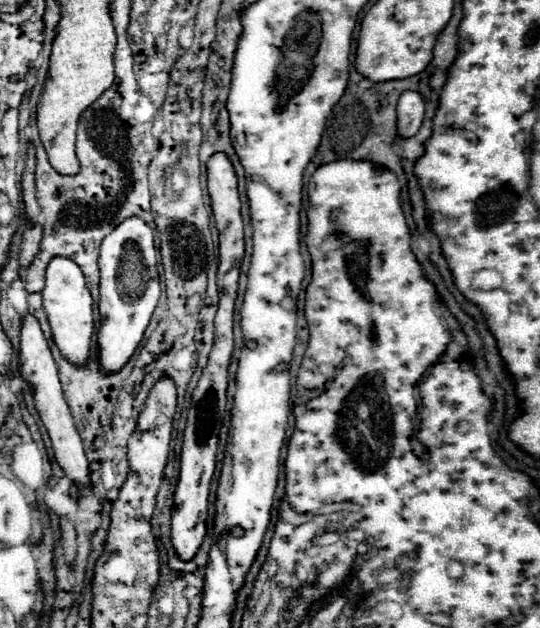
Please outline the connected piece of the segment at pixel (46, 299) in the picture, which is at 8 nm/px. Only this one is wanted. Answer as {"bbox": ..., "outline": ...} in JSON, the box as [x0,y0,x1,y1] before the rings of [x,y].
{"bbox":[42,256,94,364],"outline":[[[54,256],[46,268],[46,286],[42,290],[42,304],[48,314],[48,322],[52,326],[52,338],[60,348],[66,360],[74,364],[84,364],[90,354],[90,338],[94,330],[94,316],[92,316],[92,296],[86,288],[84,274],[80,266],[64,256]]]}

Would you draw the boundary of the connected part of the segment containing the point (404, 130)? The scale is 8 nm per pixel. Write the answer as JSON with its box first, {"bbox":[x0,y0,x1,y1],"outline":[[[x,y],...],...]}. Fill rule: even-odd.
{"bbox":[398,92,424,138],"outline":[[[404,92],[398,100],[398,136],[412,138],[424,118],[424,100],[418,92]]]}

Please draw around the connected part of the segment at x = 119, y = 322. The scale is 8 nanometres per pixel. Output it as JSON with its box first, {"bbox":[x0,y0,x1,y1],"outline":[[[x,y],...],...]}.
{"bbox":[98,218,160,374],"outline":[[[126,218],[118,224],[100,246],[100,330],[98,330],[98,362],[104,374],[120,372],[142,342],[152,312],[160,298],[154,230],[140,218]]]}

